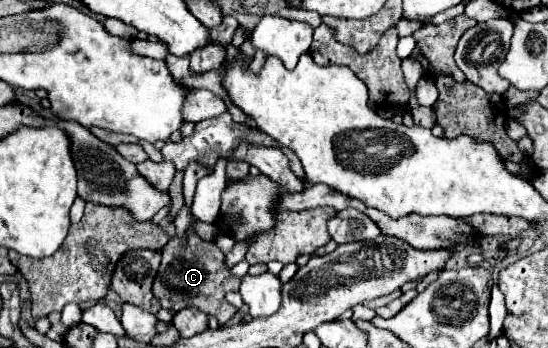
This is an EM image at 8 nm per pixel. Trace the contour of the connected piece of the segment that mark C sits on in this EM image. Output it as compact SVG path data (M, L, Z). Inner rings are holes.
M189 227L187 247L183 249L177 237L171 237L169 243L161 249L163 261L159 267L159 273L153 281L153 295L161 303L161 307L171 311L181 311L185 307L197 307L203 313L215 315L219 319L219 325L225 325L229 317L235 315L237 309L229 309L229 303L225 301L227 291L239 289L239 279L225 269L223 259L225 255L217 249L217 245L211 241L203 241L195 235L193 227Z

